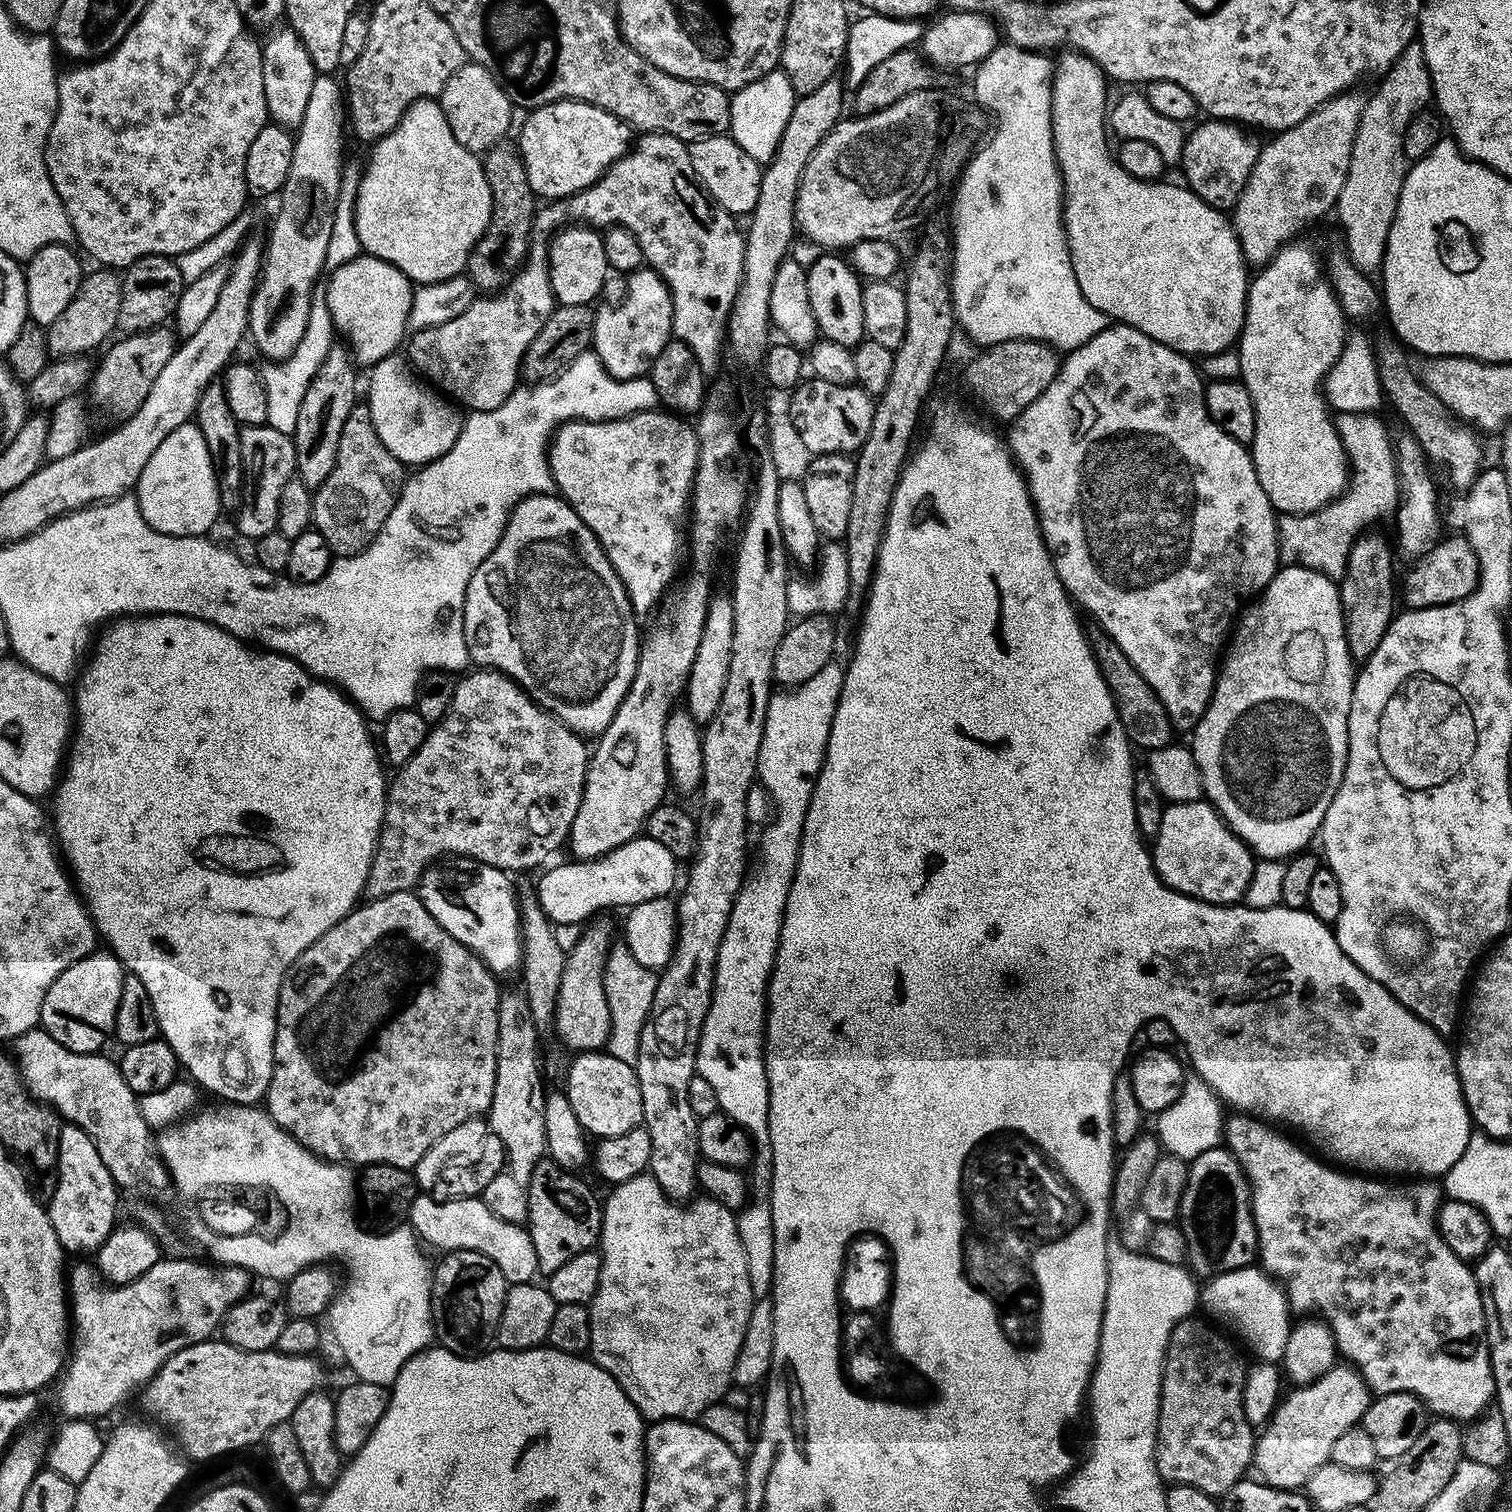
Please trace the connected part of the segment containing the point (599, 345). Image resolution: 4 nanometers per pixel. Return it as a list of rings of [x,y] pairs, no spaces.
[[[641,266],[627,277],[625,300],[595,313],[591,347],[608,373],[616,380],[643,377],[660,351],[673,339],[672,295],[657,272]]]

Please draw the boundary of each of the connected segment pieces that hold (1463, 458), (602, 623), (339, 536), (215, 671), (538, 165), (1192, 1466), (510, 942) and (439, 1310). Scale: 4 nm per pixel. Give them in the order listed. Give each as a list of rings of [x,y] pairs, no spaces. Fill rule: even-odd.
[[[1391,331],[1375,333],[1374,351],[1380,386],[1387,403],[1389,400],[1400,411],[1401,418],[1408,423],[1407,429],[1420,441],[1424,455],[1437,469],[1444,468],[1449,482],[1461,490],[1471,488],[1485,463],[1484,448],[1479,440],[1481,437],[1467,423],[1461,422],[1456,413],[1442,402],[1442,398],[1438,398],[1421,382],[1414,364],[1412,368],[1408,361],[1409,353]]]
[[[556,494],[528,496],[516,504],[498,546],[494,546],[494,550],[480,563],[478,570],[474,570],[464,599],[464,633],[469,661],[475,667],[500,671],[505,676],[511,677],[532,700],[547,712],[552,713],[559,723],[564,723],[577,735],[586,738],[589,738],[588,736],[594,738],[604,733],[633,684],[633,678],[639,668],[642,647],[642,634],[640,636],[635,619],[637,620],[636,613],[632,608],[632,603],[628,601],[628,592],[618,578],[610,558],[604,553],[604,547],[600,545],[598,538],[590,530],[590,526],[586,526],[586,522],[578,518],[578,514],[569,506],[568,501]]]
[[[357,402],[354,410],[350,410],[350,418],[346,418],[346,426],[342,426],[338,462],[312,497],[312,523],[315,531],[326,538],[333,554],[355,556],[372,543],[400,499],[405,479],[405,465],[382,446],[382,438],[378,438],[378,430],[374,430],[367,403]]]
[[[154,615],[154,616],[138,616],[138,617],[135,617],[135,618],[120,618],[120,619],[117,619],[117,620],[116,620],[116,621],[115,621],[115,622],[112,622],[112,623],[109,623],[109,624],[108,624],[108,625],[107,625],[107,627],[105,627],[105,628],[104,628],[104,629],[103,629],[103,631],[104,631],[104,630],[105,630],[105,632],[104,632],[104,633],[102,633],[102,634],[101,634],[101,636],[100,636],[100,641],[98,641],[98,640],[99,640],[99,636],[98,636],[98,639],[97,639],[97,640],[96,640],[96,641],[95,641],[95,644],[94,644],[94,652],[95,652],[95,648],[96,648],[96,657],[94,657],[94,658],[93,658],[93,660],[92,660],[92,661],[90,661],[90,662],[89,662],[89,664],[88,664],[88,669],[86,669],[86,670],[85,670],[85,672],[84,672],[84,677],[82,677],[82,676],[83,676],[83,672],[82,672],[82,675],[81,675],[81,676],[80,676],[80,677],[79,677],[79,680],[80,680],[80,679],[81,679],[81,680],[80,680],[80,685],[78,685],[78,686],[77,686],[77,688],[76,688],[76,692],[75,692],[75,691],[74,691],[74,739],[73,739],[73,740],[72,740],[72,741],[71,741],[71,744],[70,744],[70,751],[69,751],[69,752],[68,752],[68,753],[67,753],[67,756],[66,756],[66,767],[65,767],[65,768],[64,768],[64,769],[63,769],[63,772],[62,772],[62,775],[61,775],[61,777],[60,777],[60,779],[59,779],[59,781],[58,781],[58,783],[57,783],[57,785],[56,785],[56,787],[55,787],[55,789],[54,789],[54,797],[55,797],[55,796],[56,796],[56,824],[55,824],[55,820],[54,820],[54,836],[55,836],[55,839],[56,839],[56,840],[57,840],[57,841],[58,841],[58,847],[59,847],[59,849],[60,849],[60,851],[61,851],[61,853],[62,853],[62,856],[63,856],[63,859],[64,859],[64,860],[65,860],[65,861],[66,861],[66,864],[67,864],[67,867],[68,867],[68,868],[69,868],[69,869],[70,869],[70,876],[71,876],[71,879],[72,879],[72,880],[73,880],[73,881],[74,881],[74,884],[75,884],[75,887],[76,887],[76,888],[77,888],[77,889],[78,889],[78,892],[79,892],[79,895],[80,895],[80,896],[81,896],[81,897],[82,897],[82,899],[83,899],[83,901],[84,901],[84,903],[85,903],[85,905],[86,905],[86,907],[87,907],[87,910],[88,910],[88,915],[89,915],[89,916],[91,916],[91,917],[92,917],[92,923],[93,923],[93,924],[95,924],[95,925],[96,925],[96,931],[97,931],[97,933],[99,933],[99,935],[100,935],[100,936],[101,936],[101,937],[102,937],[102,940],[103,940],[103,943],[104,943],[104,940],[105,940],[105,942],[106,942],[106,943],[108,943],[108,944],[105,944],[105,945],[107,945],[107,947],[108,947],[108,948],[109,948],[109,949],[110,949],[110,950],[111,950],[111,951],[112,951],[112,952],[113,952],[113,954],[114,954],[114,955],[115,955],[115,956],[117,956],[117,958],[118,958],[118,959],[119,959],[119,960],[120,960],[120,963],[121,963],[121,964],[123,964],[123,965],[124,965],[124,967],[125,967],[125,969],[127,969],[127,971],[128,971],[128,972],[129,972],[129,973],[131,973],[131,975],[134,975],[134,976],[136,976],[136,977],[138,977],[138,978],[139,978],[139,979],[140,979],[140,981],[141,981],[141,982],[142,982],[142,986],[146,986],[146,994],[150,994],[150,1002],[151,1002],[151,1003],[152,1003],[152,1005],[153,1005],[153,1006],[154,1006],[154,1014],[155,1014],[155,1015],[156,1015],[156,1017],[157,1017],[157,1018],[158,1018],[158,1024],[159,1024],[159,1026],[160,1026],[160,1036],[161,1036],[161,1037],[162,1037],[162,1039],[163,1039],[163,1040],[165,1040],[165,1042],[167,1042],[167,1043],[168,1043],[168,1045],[169,1045],[169,1046],[170,1046],[170,1050],[174,1050],[174,1054],[175,1054],[175,1055],[176,1055],[176,1056],[177,1056],[177,1058],[178,1058],[178,1059],[179,1059],[179,1060],[180,1060],[180,1067],[181,1067],[181,1069],[183,1069],[183,1071],[184,1071],[184,1072],[185,1072],[185,1073],[186,1073],[186,1072],[187,1072],[187,1071],[188,1071],[188,1072],[189,1072],[189,1074],[190,1074],[190,1075],[192,1075],[192,1076],[193,1076],[193,1077],[192,1077],[192,1076],[189,1076],[189,1077],[191,1077],[191,1079],[192,1079],[192,1080],[193,1080],[193,1081],[195,1081],[195,1083],[196,1083],[196,1084],[197,1084],[197,1085],[199,1085],[199,1087],[200,1087],[200,1088],[201,1088],[201,1089],[203,1089],[203,1091],[204,1091],[204,1088],[205,1088],[205,1090],[206,1090],[206,1091],[208,1091],[208,1092],[213,1092],[213,1094],[214,1094],[214,1095],[216,1095],[216,1096],[221,1096],[221,1097],[220,1097],[220,1098],[219,1098],[219,1099],[220,1099],[220,1100],[221,1100],[221,1101],[224,1101],[224,1102],[231,1102],[231,1103],[233,1103],[233,1104],[247,1104],[247,1105],[249,1105],[249,1106],[256,1106],[256,1105],[259,1105],[259,1104],[260,1104],[260,1103],[261,1103],[261,1101],[263,1101],[263,1100],[264,1100],[264,1099],[265,1099],[265,1097],[267,1097],[267,1095],[268,1095],[268,1087],[269,1087],[269,1086],[270,1086],[270,1078],[271,1078],[271,1077],[272,1077],[272,1063],[273,1063],[273,1062],[274,1062],[274,1034],[275,1034],[275,1033],[276,1033],[276,1007],[277,1007],[277,1006],[278,1006],[278,994],[279,994],[279,993],[280,993],[280,987],[281,987],[281,986],[282,986],[282,982],[283,982],[283,981],[284,981],[284,978],[285,978],[285,976],[287,976],[287,974],[288,974],[288,970],[289,970],[289,968],[291,968],[291,966],[292,966],[292,963],[294,963],[294,961],[295,961],[295,960],[296,960],[296,959],[297,959],[297,958],[298,958],[298,957],[299,957],[299,956],[301,956],[301,954],[303,954],[303,952],[305,952],[305,951],[306,951],[306,950],[307,950],[307,948],[309,948],[309,946],[310,946],[310,945],[312,945],[312,944],[313,944],[313,943],[314,943],[314,942],[318,942],[318,938],[322,938],[322,934],[326,934],[326,930],[330,930],[330,929],[331,929],[331,928],[332,928],[332,927],[333,927],[333,926],[335,926],[335,925],[336,925],[336,924],[337,924],[337,922],[338,922],[338,921],[339,921],[339,920],[341,920],[341,919],[342,919],[342,918],[346,918],[346,917],[347,917],[347,916],[348,916],[348,913],[349,913],[349,912],[351,912],[351,911],[352,911],[352,909],[353,909],[353,908],[355,908],[355,907],[357,907],[357,904],[358,904],[358,901],[359,901],[359,900],[360,900],[360,899],[361,899],[361,897],[360,897],[360,898],[359,898],[359,896],[362,896],[362,893],[363,893],[363,892],[364,892],[364,891],[365,891],[365,888],[366,888],[366,885],[367,885],[367,883],[368,883],[368,875],[369,875],[369,874],[370,874],[370,868],[371,868],[371,866],[372,866],[372,859],[373,859],[373,858],[374,858],[374,856],[375,856],[375,854],[376,854],[376,844],[377,844],[377,843],[378,843],[378,842],[379,842],[379,841],[380,841],[380,827],[382,827],[382,825],[383,825],[383,824],[384,824],[384,805],[385,805],[385,803],[386,803],[386,780],[385,780],[385,784],[384,784],[384,768],[385,768],[385,765],[384,765],[384,764],[383,764],[383,763],[382,763],[382,756],[381,756],[381,753],[380,753],[380,752],[379,752],[379,751],[378,751],[378,748],[377,748],[377,745],[376,745],[376,748],[375,748],[375,746],[374,746],[374,745],[372,745],[372,736],[371,736],[371,734],[370,734],[370,733],[368,733],[368,727],[370,727],[370,724],[369,724],[369,721],[368,721],[368,720],[367,720],[367,719],[366,719],[366,717],[365,717],[365,715],[364,715],[364,713],[363,713],[363,712],[361,712],[361,711],[360,711],[360,709],[359,709],[359,708],[357,708],[357,707],[356,707],[356,705],[355,705],[355,704],[353,704],[353,703],[352,703],[352,701],[351,701],[351,700],[349,700],[349,699],[348,699],[348,697],[347,697],[347,695],[345,695],[345,693],[344,693],[344,692],[343,692],[343,691],[341,691],[341,689],[339,689],[339,688],[337,688],[337,687],[335,687],[335,686],[333,686],[333,685],[331,685],[331,684],[329,684],[329,683],[327,683],[327,682],[325,682],[325,681],[323,681],[323,680],[321,680],[321,679],[319,679],[319,678],[314,678],[314,677],[313,677],[313,675],[312,675],[312,673],[311,673],[311,672],[307,672],[307,671],[306,671],[306,669],[304,669],[304,667],[302,667],[302,665],[301,665],[301,664],[299,664],[299,662],[297,662],[297,660],[292,660],[292,659],[290,659],[290,657],[289,657],[289,656],[282,656],[282,655],[280,655],[280,653],[278,653],[278,652],[269,652],[269,651],[267,651],[267,650],[257,650],[257,649],[256,649],[256,648],[255,648],[255,647],[252,647],[252,646],[249,646],[249,645],[248,645],[248,644],[247,644],[247,643],[245,643],[245,641],[243,641],[243,640],[240,640],[240,639],[238,639],[238,637],[237,637],[237,636],[231,636],[231,634],[230,634],[230,633],[229,633],[229,632],[227,632],[227,631],[226,631],[226,630],[222,630],[222,629],[221,629],[221,628],[219,628],[219,626],[218,626],[218,625],[216,625],[216,624],[214,624],[214,623],[211,623],[211,622],[209,622],[209,621],[207,621],[207,620],[195,620],[195,618],[194,618],[194,617],[192,617],[192,616],[158,616],[158,615]]]
[[[559,100],[527,113],[520,128],[520,157],[533,192],[545,201],[564,200],[596,183],[610,165],[627,154],[634,132],[623,120],[581,100]]]
[[[1187,1319],[1177,1324],[1164,1355],[1164,1382],[1160,1398],[1162,1419],[1156,1428],[1156,1469],[1161,1480],[1169,1485],[1185,1484],[1223,1498],[1239,1480],[1245,1479],[1247,1472],[1244,1471],[1250,1468],[1256,1451],[1254,1426],[1246,1422],[1246,1414],[1242,1410],[1246,1363],[1226,1337],[1219,1336],[1204,1324],[1192,1323],[1191,1319]]]
[[[456,858],[427,868],[418,885],[422,906],[430,910],[434,922],[462,946],[466,946],[497,977],[521,967],[524,938],[520,931],[520,901],[512,889],[513,877],[503,868],[480,864],[476,860]]]
[[[458,1248],[444,1255],[448,1256],[434,1264],[430,1272],[435,1339],[439,1347],[448,1348],[458,1356],[483,1353],[496,1335],[509,1282],[502,1270],[498,1270],[498,1266],[481,1252]]]

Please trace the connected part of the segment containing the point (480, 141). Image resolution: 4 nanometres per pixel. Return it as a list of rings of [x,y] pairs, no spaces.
[[[466,62],[450,76],[438,97],[454,138],[477,154],[486,152],[494,142],[509,133],[507,131],[512,122],[514,106],[505,87],[497,81],[499,82],[497,75],[481,64]]]

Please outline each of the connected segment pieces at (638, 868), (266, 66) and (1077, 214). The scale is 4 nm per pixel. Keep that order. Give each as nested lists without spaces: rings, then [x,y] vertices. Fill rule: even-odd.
[[[647,834],[637,836],[598,860],[571,863],[549,867],[549,872],[540,880],[540,886],[534,890],[542,910],[556,926],[591,921],[591,916],[603,908],[616,908],[621,904],[621,909],[627,910],[644,900],[671,897],[672,887],[676,884],[676,856],[670,854],[662,842]]]
[[[284,26],[276,31],[262,44],[262,82],[266,90],[268,115],[277,124],[298,126],[302,122],[302,114],[306,114],[306,102],[310,102],[310,86],[314,86],[318,73],[310,54],[306,54],[306,46],[302,46],[291,27]]]
[[[1068,50],[1063,55],[1054,64],[1051,134],[1056,163],[1064,178],[1064,233],[1074,274],[1078,278],[1078,286],[1082,286],[1086,302],[1102,310],[1109,321],[1142,330],[1142,334],[1154,338],[1154,342],[1162,342],[1189,358],[1229,351],[1244,331],[1244,312],[1250,306],[1250,274],[1248,276],[1249,269],[1235,227],[1229,217],[1228,220],[1224,217],[1227,215],[1223,211],[1204,204],[1187,186],[1139,180],[1126,174],[1116,161],[1113,149],[1108,149],[1108,77],[1079,50]],[[1091,240],[1125,240],[1132,247],[1128,252],[1132,264],[1084,264],[1084,244]]]

